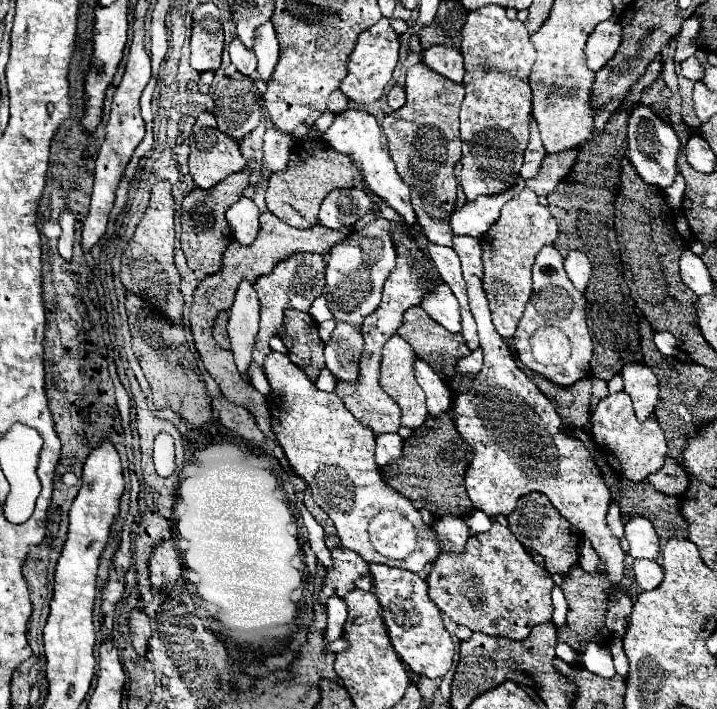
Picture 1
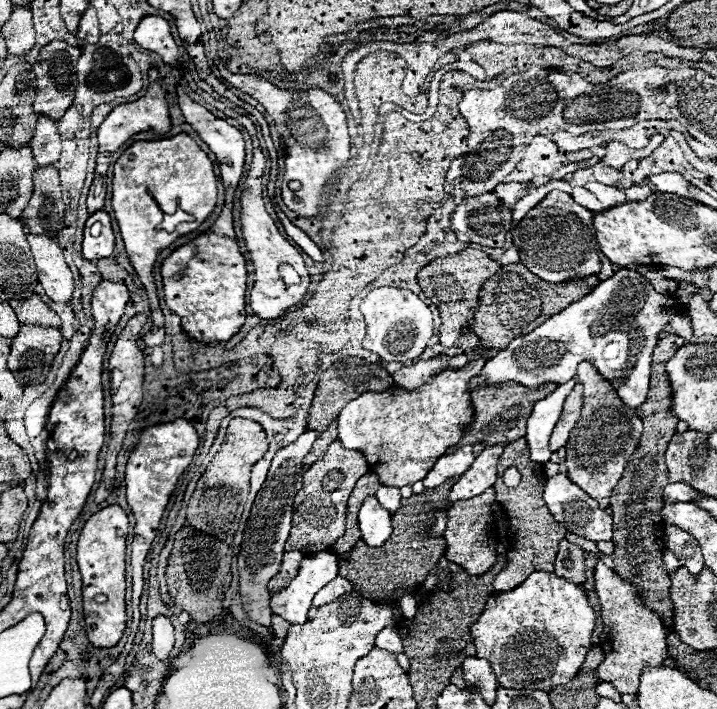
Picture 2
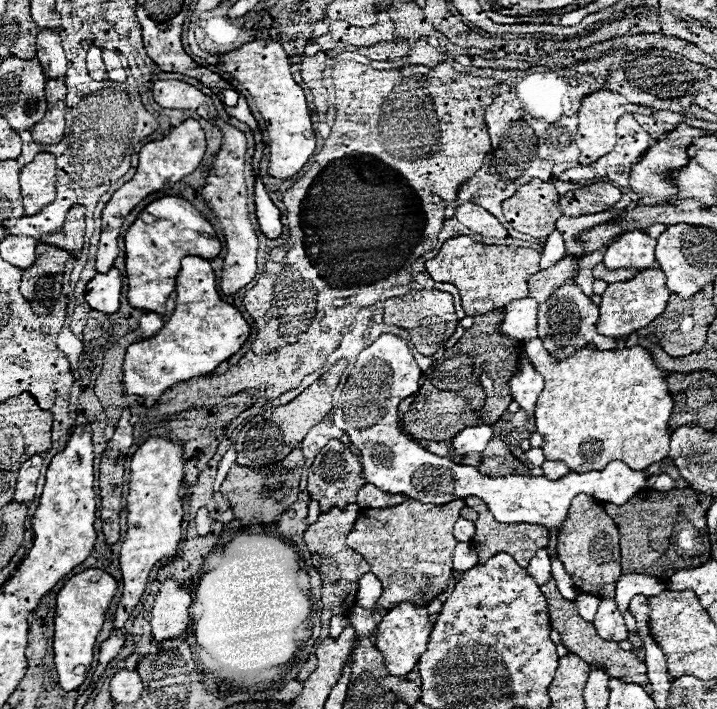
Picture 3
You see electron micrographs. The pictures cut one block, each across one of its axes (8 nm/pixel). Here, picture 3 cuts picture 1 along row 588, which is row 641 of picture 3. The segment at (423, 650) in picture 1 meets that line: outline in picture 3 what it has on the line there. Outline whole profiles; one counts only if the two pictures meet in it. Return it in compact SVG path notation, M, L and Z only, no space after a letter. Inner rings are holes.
M402 602L402 604L394 606L378 624L374 646L384 654L384 664L388 668L388 672L392 676L406 680L406 676L418 664L420 656L426 652L426 644L428 644L430 634L432 634L432 624L428 622L426 606L416 608L412 602Z

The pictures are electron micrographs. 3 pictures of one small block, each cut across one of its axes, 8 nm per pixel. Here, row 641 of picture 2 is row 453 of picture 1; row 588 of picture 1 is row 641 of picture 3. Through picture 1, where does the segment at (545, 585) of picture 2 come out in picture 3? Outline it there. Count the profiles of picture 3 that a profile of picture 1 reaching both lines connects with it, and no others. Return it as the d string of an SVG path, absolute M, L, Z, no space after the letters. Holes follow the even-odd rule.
M606 598L600 602L596 618L594 618L594 626L596 626L598 636L604 640L622 642L628 638L628 628L626 628L624 618L618 612L618 606L612 598Z

